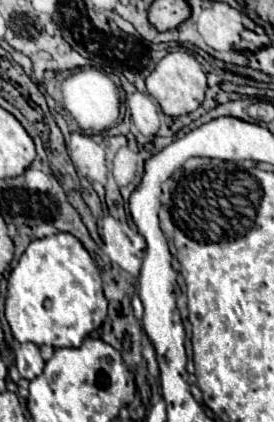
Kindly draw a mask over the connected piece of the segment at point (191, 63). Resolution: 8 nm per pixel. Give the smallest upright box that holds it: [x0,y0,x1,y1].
[146,52,206,116]

